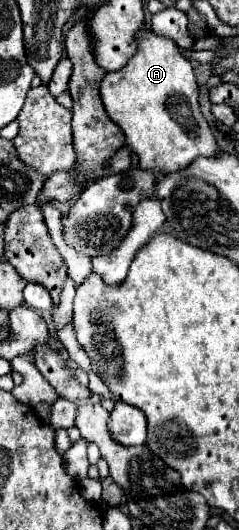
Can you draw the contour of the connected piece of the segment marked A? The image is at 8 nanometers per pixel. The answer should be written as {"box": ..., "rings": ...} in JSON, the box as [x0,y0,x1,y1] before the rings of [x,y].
{"box":[99,26,217,176],"rings":[[[149,26],[141,28],[135,34],[135,40],[137,40],[137,52],[133,54],[133,58],[121,70],[105,74],[99,86],[99,94],[109,118],[125,132],[127,144],[139,156],[139,166],[147,170],[157,170],[159,174],[165,176],[169,172],[187,168],[201,154],[213,156],[217,152],[217,142],[211,136],[209,124],[201,116],[197,102],[199,90],[189,60],[181,54],[179,46],[171,38],[155,34]]]}

